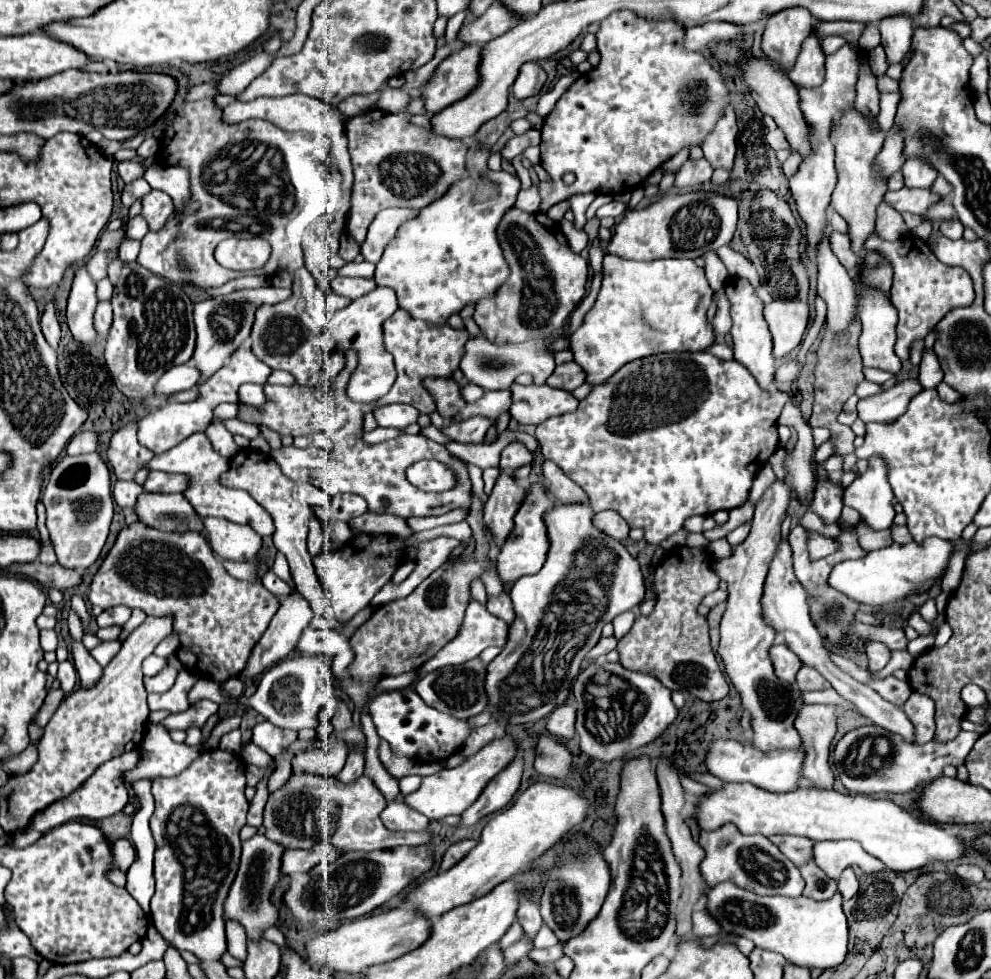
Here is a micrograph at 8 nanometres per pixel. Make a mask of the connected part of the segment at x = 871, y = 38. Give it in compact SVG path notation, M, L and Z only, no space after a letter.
M867 26L867 30L863 32L863 36L859 38L859 46L865 50L871 50L875 46L879 46L879 28L877 26Z

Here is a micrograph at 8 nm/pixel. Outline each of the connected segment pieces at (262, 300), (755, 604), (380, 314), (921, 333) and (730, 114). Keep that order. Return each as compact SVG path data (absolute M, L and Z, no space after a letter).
M263 286L263 288L251 288L251 290L235 290L225 296L207 298L195 304L193 318L195 318L195 330L197 330L197 346L191 362L201 370L199 384L209 378L213 372L217 372L225 360L231 356L233 350L237 350L247 336L251 334L251 326L255 322L255 312L263 304L277 304L291 296L291 290L277 288L277 286Z
M773 482L763 494L761 502L755 508L753 526L743 544L733 546L733 554L729 558L721 558L713 562L715 574L729 584L727 610L721 620L721 644L719 654L725 662L725 672L741 694L743 708L751 714L753 724L753 746L771 752L771 750L797 750L801 746L801 738L793 726L799 706L803 704L799 698L799 690L795 684L781 682L771 666L769 648L775 640L775 630L765 622L761 608L763 582L769 570L769 564L775 554L775 546L781 538L781 522L785 518L787 506L791 500L791 490L783 482Z
M377 286L373 292L353 300L347 308L335 312L331 318L331 332L335 336L337 348L341 350L357 350L359 354L359 366L353 372L349 384L347 384L347 394L355 402L375 402L377 398L385 396L395 382L395 366L391 354L385 352L383 348L383 322L399 308L397 296L391 288Z
M873 232L863 244L865 252L879 252L893 268L893 286L891 286L891 304L897 308L897 342L895 352L901 360L909 358L909 346L917 338L925 338L927 332L953 308L969 306L975 298L973 284L969 274L963 268L945 266L935 258L925 240L913 236L903 236L901 240L889 242Z
M725 106L723 116L715 124L715 130L701 142L701 150L705 158L713 164L713 168L727 168L731 170L735 150L737 150L737 122L735 122L735 112L731 106Z

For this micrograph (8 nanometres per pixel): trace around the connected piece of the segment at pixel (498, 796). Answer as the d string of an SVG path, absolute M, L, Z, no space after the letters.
M519 752L519 754L515 754L515 762L511 762L511 766L507 766L507 770L501 770L495 778L491 778L491 782L485 786L483 794L469 806L467 812L461 814L461 818L463 818L461 826L473 826L483 816L505 808L511 802L511 798L515 796L515 792L519 790L521 772L523 772L523 756Z

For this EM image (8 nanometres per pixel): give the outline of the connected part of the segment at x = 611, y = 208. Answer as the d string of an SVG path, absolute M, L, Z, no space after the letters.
M613 200L613 202L609 202L609 204L605 204L605 206L601 206L601 208L597 210L597 218L605 218L605 216L617 218L617 216L621 216L625 210L627 210L627 206L625 206L623 202Z

